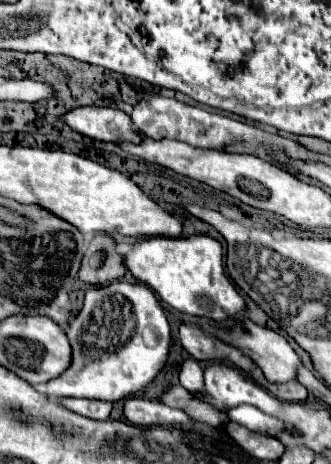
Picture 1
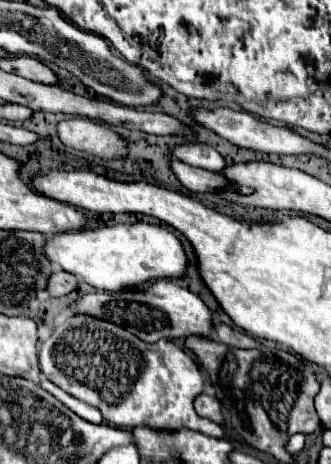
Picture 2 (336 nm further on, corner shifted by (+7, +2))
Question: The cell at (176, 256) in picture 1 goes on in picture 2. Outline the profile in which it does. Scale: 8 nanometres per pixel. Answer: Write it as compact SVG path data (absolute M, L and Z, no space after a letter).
M151 223L89 227L59 233L47 241L45 253L55 265L103 291L133 289L157 279L181 279L187 275L189 265L179 237L165 227Z

